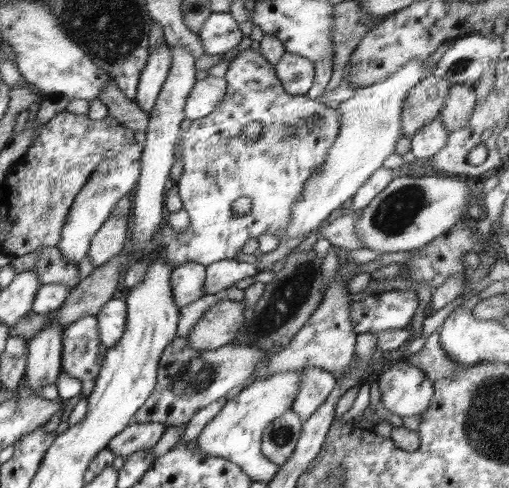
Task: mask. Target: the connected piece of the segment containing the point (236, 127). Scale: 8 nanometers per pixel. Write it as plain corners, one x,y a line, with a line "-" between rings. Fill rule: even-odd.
249,48
241,51
235,56
235,58
229,63
225,80
227,81
227,86
222,102
217,105
217,108
211,114
206,115
202,119
194,120
189,129
183,130
180,133
180,138
178,138
178,142
176,142
176,158
183,162
183,172
181,173
181,177
176,185
177,188
179,188
179,196
183,204
182,208
187,210
189,214
189,225
186,230
177,232
177,230
173,230
166,219
163,228
159,230
161,231
161,237
159,238
159,244
157,244
157,246
159,246
159,255
167,260
167,263
169,263
173,269
189,262
198,263
207,267
209,264
219,262
219,260
237,259
243,246
245,246
245,242
247,242
249,238
259,238
264,234
272,234
273,236
278,237
279,240
283,239
284,234
286,234
286,230
288,229
288,224
290,223
290,210
292,210
292,204
302,195
305,181
308,180
314,172
318,172
318,170
322,168
323,163
326,161
327,153
333,142
335,142
340,129
341,113
335,104
326,102
322,99
313,100
312,98
303,95
289,94
284,89
279,77
276,75
274,66
271,65
271,63
269,63
269,61
265,59
265,56
259,51
253,51
253,49
-
253,120
257,120
257,122
261,124
261,135
255,140
255,142
247,142
245,137
243,137
243,126
247,126
247,124
253,122
-
241,196
248,196
251,198
253,205
251,211
247,215
238,218
237,215
233,215
231,206
233,206
233,202
235,202
237,198
241,198

